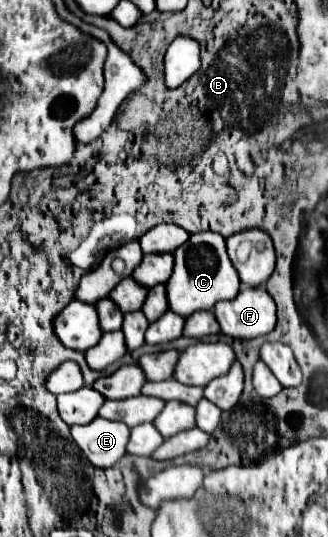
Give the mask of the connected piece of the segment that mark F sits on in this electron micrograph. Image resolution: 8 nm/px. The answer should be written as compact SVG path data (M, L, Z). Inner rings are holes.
M241 287L235 299L219 301L213 313L221 325L221 333L237 339L267 335L277 323L275 301L265 287Z

